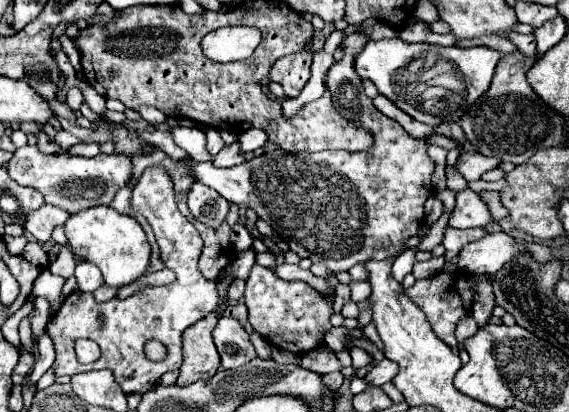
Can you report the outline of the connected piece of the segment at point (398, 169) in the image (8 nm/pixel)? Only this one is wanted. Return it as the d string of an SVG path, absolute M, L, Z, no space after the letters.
M366 34L346 36L342 40L344 56L338 62L334 62L326 74L326 86L334 98L336 112L346 114L352 124L360 122L360 126L368 134L372 134L374 142L368 150L364 152L326 150L318 154L310 152L290 154L276 148L234 168L216 168L210 162L196 164L192 160L186 160L198 182L214 188L220 196L224 196L230 202L246 204L248 208L252 208L260 220L268 222L284 238L284 242L292 252L296 252L300 258L310 258L312 262L324 262L328 270L334 274L348 272L358 262L386 260L396 256L402 250L404 238L418 234L424 220L424 204L428 196L434 192L430 180L436 170L436 162L426 152L428 144L424 140L414 140L404 132L404 128L398 122L378 112L372 100L366 96L362 80L354 70L356 54L360 52L360 48L368 44L368 40L370 38Z

